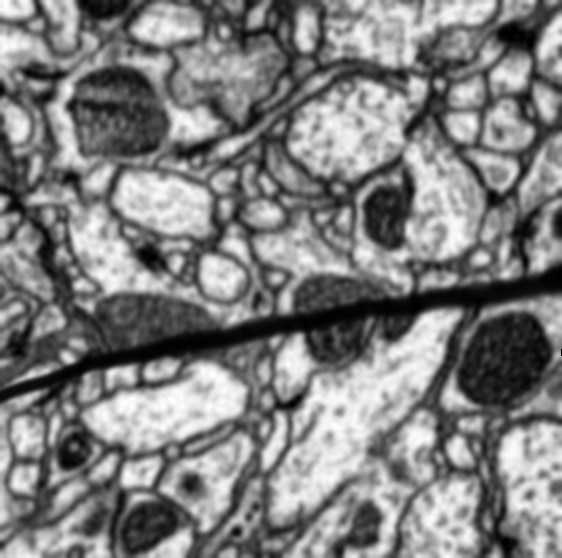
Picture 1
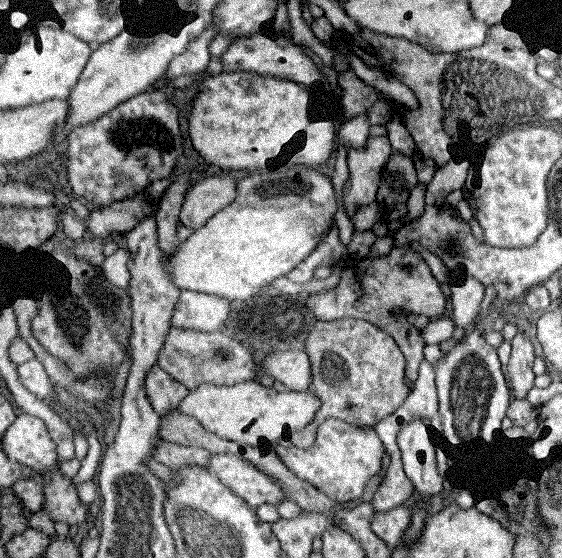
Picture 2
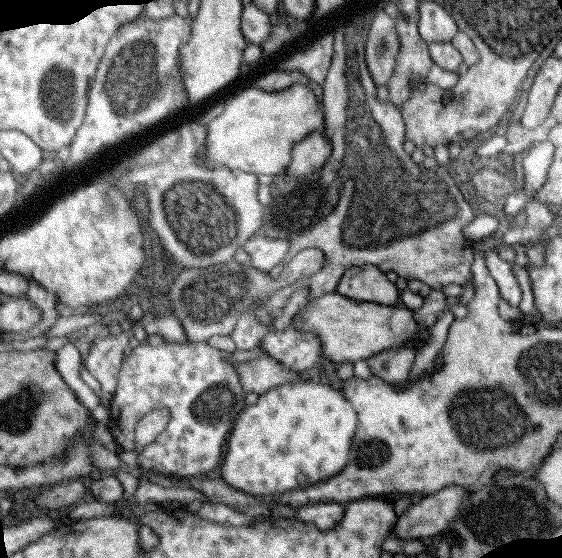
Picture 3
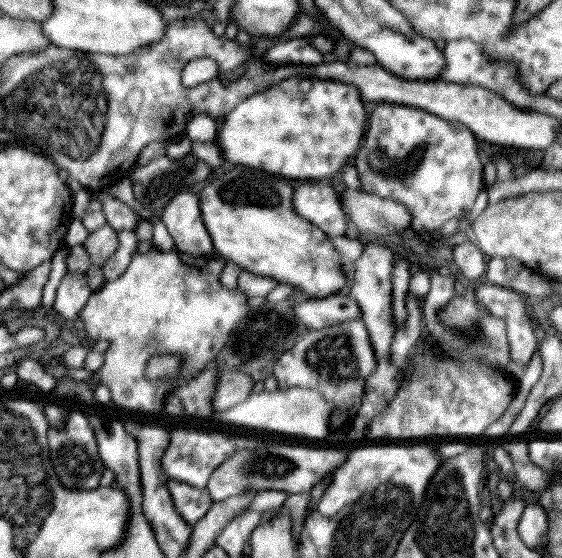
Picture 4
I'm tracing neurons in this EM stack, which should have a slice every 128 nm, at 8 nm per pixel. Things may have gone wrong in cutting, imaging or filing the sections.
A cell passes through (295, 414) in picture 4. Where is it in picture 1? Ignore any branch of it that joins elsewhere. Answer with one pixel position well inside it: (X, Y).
(144, 420)

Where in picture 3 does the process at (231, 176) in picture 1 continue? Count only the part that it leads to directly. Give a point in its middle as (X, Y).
(392, 366)

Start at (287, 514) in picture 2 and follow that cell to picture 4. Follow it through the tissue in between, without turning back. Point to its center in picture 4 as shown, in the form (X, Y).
(266, 502)

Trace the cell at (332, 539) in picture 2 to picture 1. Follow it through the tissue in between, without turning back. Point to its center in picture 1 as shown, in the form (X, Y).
(228, 556)

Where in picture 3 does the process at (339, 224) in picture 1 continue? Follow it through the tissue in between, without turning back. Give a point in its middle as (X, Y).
(247, 334)

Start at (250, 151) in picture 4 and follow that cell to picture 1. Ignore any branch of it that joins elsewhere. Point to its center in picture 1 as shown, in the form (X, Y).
(360, 124)

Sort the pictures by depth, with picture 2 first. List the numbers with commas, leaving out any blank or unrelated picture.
2, 4, 3, 1

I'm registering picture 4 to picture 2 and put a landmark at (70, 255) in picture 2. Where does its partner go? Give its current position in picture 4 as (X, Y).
(474, 268)

